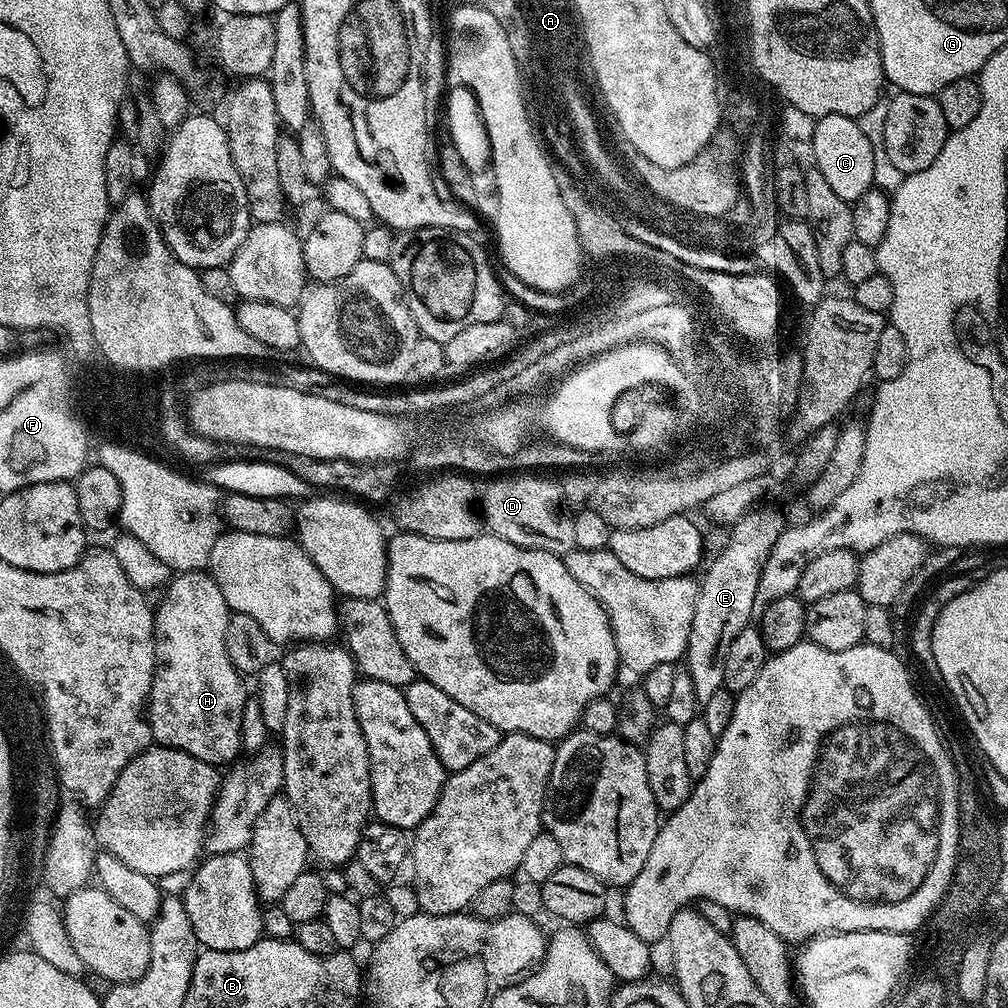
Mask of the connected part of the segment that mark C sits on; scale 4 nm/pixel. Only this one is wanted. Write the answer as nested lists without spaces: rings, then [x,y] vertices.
[[[830,114],[817,119],[810,151],[814,159],[814,166],[826,178],[826,182],[834,189],[838,198],[855,202],[862,198],[862,194],[874,187],[874,151],[868,138],[859,129],[859,122],[851,116]]]

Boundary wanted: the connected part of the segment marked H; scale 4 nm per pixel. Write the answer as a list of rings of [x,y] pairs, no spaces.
[[[204,570],[173,575],[162,595],[160,608],[158,604],[154,612],[156,673],[146,705],[146,719],[152,725],[153,741],[213,766],[231,765],[242,752],[242,710],[250,696],[244,693],[245,677],[230,662],[230,654],[226,654],[226,626],[230,615],[226,598],[222,598],[222,590],[218,590],[215,578]]]

